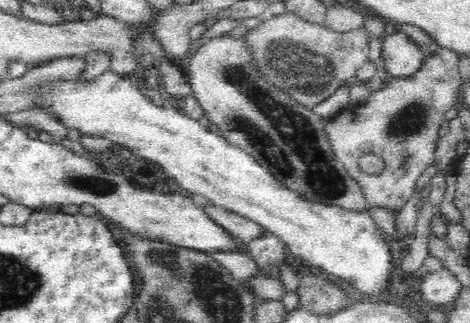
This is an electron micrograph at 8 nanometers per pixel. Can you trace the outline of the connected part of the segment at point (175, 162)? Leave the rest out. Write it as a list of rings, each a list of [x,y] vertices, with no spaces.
[[[107,70],[99,74],[95,80],[45,80],[35,88],[34,106],[31,110],[45,111],[51,117],[61,121],[67,130],[79,130],[89,136],[101,136],[121,144],[125,150],[131,150],[133,154],[153,160],[167,174],[171,174],[177,184],[188,195],[200,194],[208,198],[209,204],[221,206],[232,210],[241,216],[250,218],[253,222],[265,227],[269,233],[279,237],[295,256],[299,256],[311,264],[317,266],[329,274],[343,278],[353,288],[359,290],[363,296],[383,294],[391,279],[392,255],[388,238],[382,230],[376,226],[369,211],[351,211],[340,208],[333,204],[327,205],[322,202],[313,202],[293,192],[289,186],[285,186],[273,176],[265,167],[256,161],[256,158],[245,151],[230,145],[214,132],[191,119],[172,106],[155,106],[148,99],[146,91],[139,90],[135,82],[125,75],[117,74],[113,70]]]

